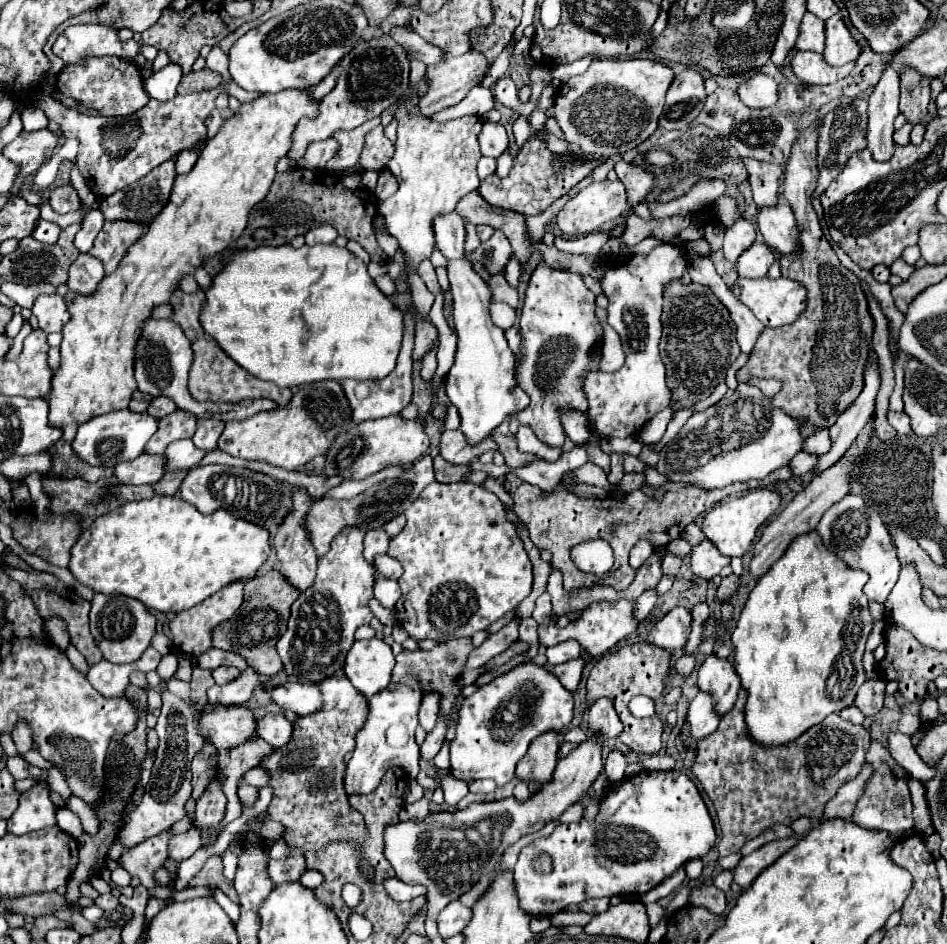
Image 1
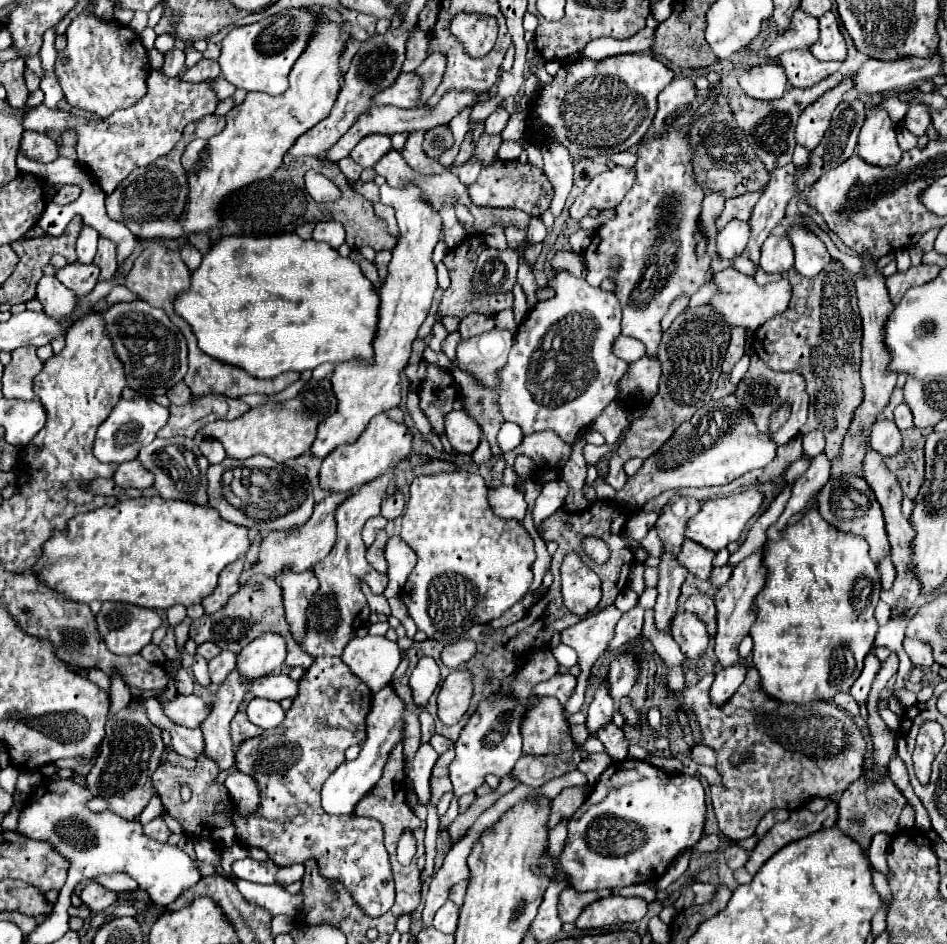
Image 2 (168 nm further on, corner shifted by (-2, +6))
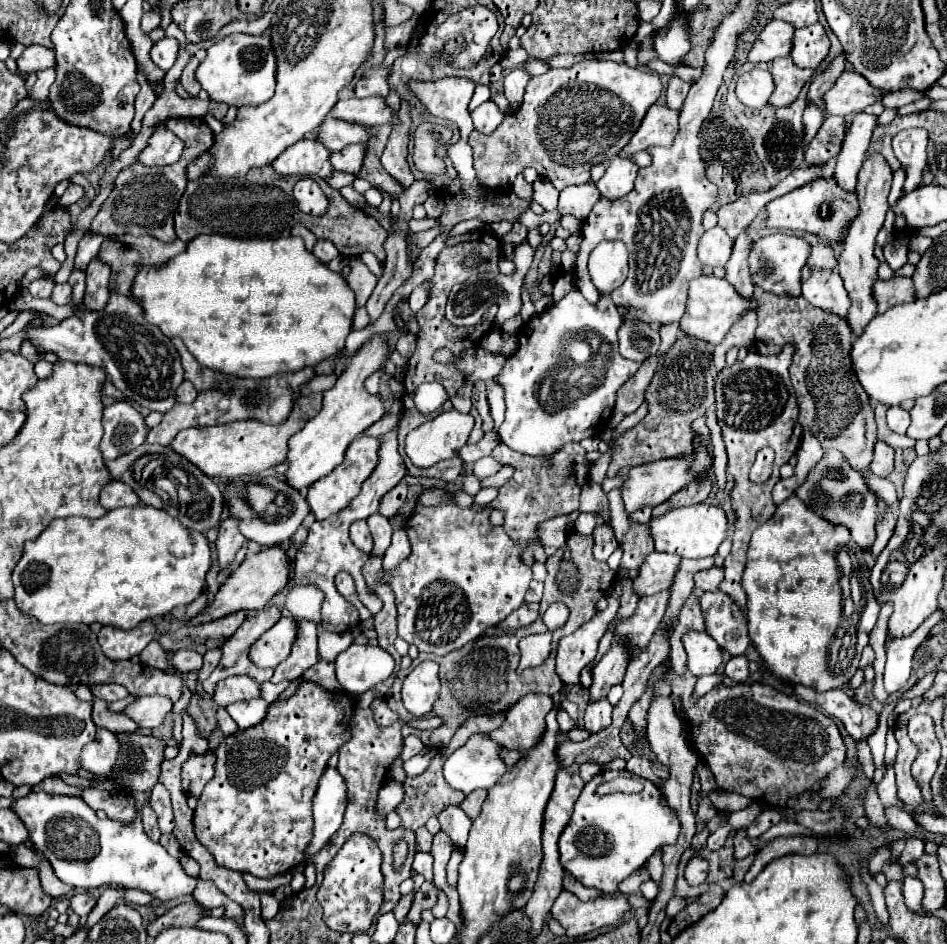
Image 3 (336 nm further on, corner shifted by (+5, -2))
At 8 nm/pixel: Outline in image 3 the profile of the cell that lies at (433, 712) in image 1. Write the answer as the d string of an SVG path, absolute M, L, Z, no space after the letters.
M407 736L407 738L403 740L403 752L401 752L399 758L405 762L405 760L409 760L411 756L419 754L421 748L423 748L423 744L421 744L421 740L419 740L417 736Z

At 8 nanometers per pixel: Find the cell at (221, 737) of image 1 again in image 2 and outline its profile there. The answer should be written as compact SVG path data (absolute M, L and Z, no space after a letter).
M178 696L176 702L164 708L164 714L180 726L186 728L200 728L202 722L210 716L210 704L206 704L202 698L190 696Z

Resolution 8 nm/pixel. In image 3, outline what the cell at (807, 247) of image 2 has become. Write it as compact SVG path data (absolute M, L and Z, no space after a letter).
M805 266L803 282L803 296L817 308L837 314L841 320L847 320L847 312L851 306L849 294L843 288L843 280L839 272L813 272Z

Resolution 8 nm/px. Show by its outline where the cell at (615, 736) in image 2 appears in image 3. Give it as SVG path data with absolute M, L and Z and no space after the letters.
M605 698L589 702L589 706L585 710L585 716L583 716L585 730L589 734L595 734L595 732L607 728L611 724L611 710L613 710L613 706Z

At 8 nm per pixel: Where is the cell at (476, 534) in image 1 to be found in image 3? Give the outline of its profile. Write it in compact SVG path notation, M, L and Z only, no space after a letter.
M449 502L429 508L415 504L411 516L407 518L405 530L413 550L409 558L399 562L389 574L381 570L381 582L385 582L395 594L399 638L407 644L415 644L419 652L445 656L451 650L479 638L487 628L497 626L525 602L525 592L531 582L531 568L521 562L521 550L513 546L513 540L503 532L503 528L489 522L489 514L491 508L463 514L455 502Z

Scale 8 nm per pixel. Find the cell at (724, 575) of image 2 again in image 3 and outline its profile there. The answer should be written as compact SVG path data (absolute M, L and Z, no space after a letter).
M713 566L709 570L697 572L697 576L695 576L695 588L715 592L717 586L719 586L719 582L721 582L721 578L723 578L723 568L719 568L719 566Z

